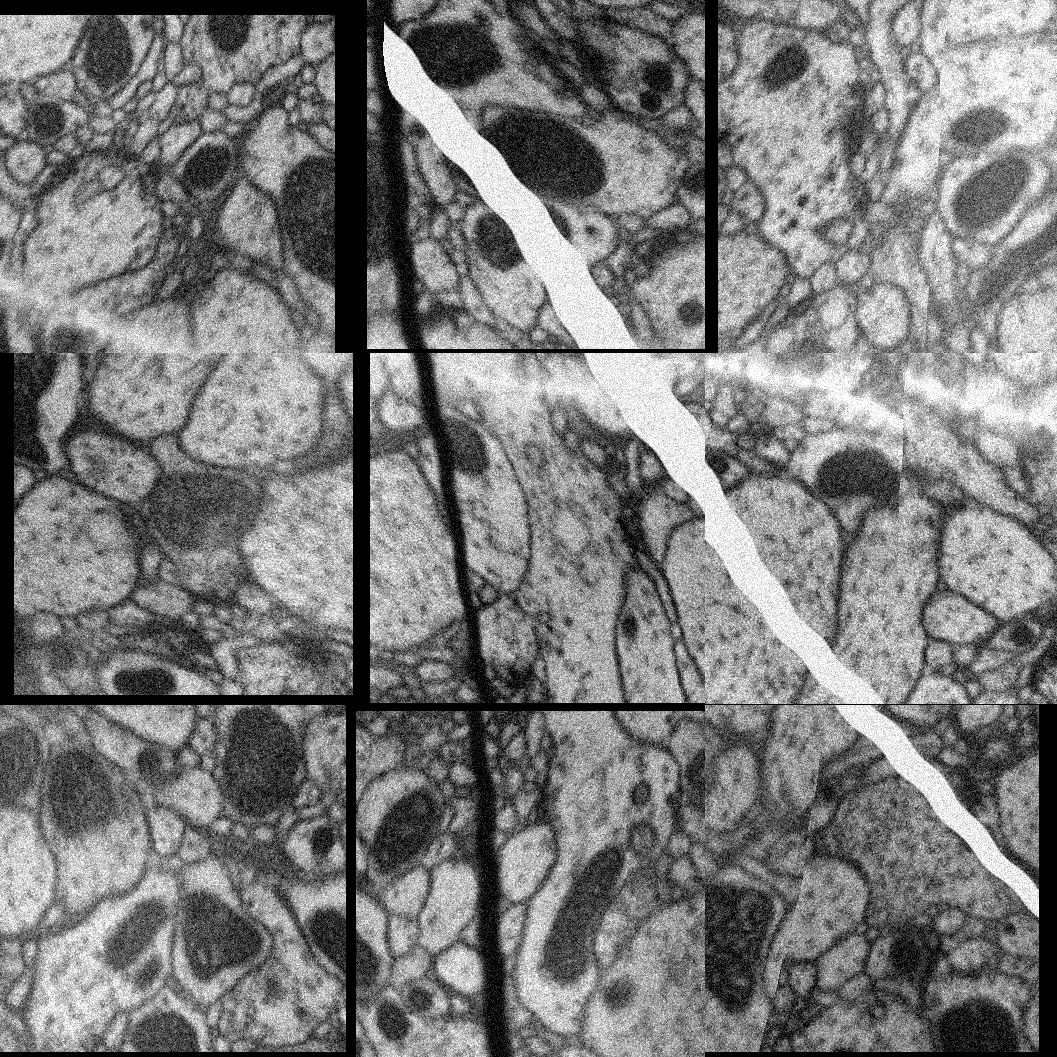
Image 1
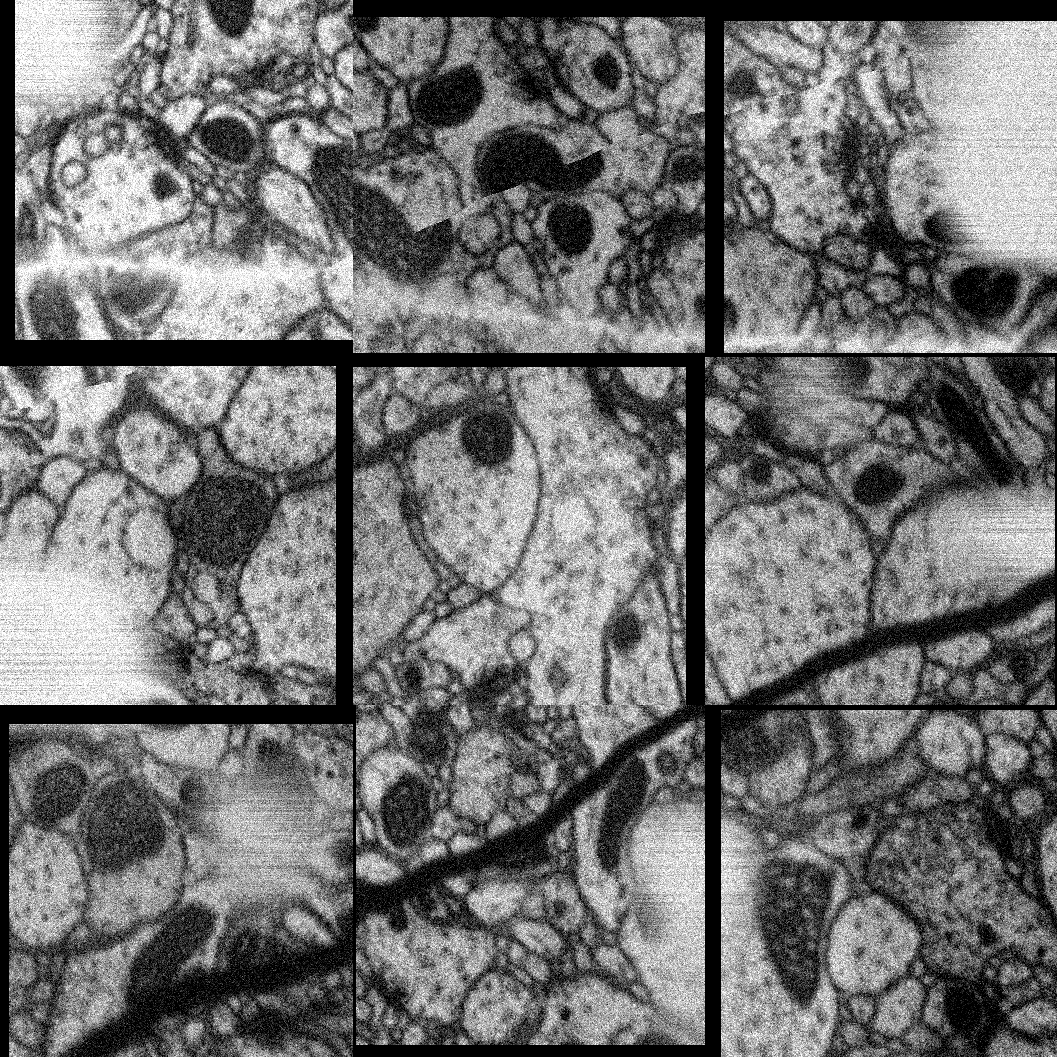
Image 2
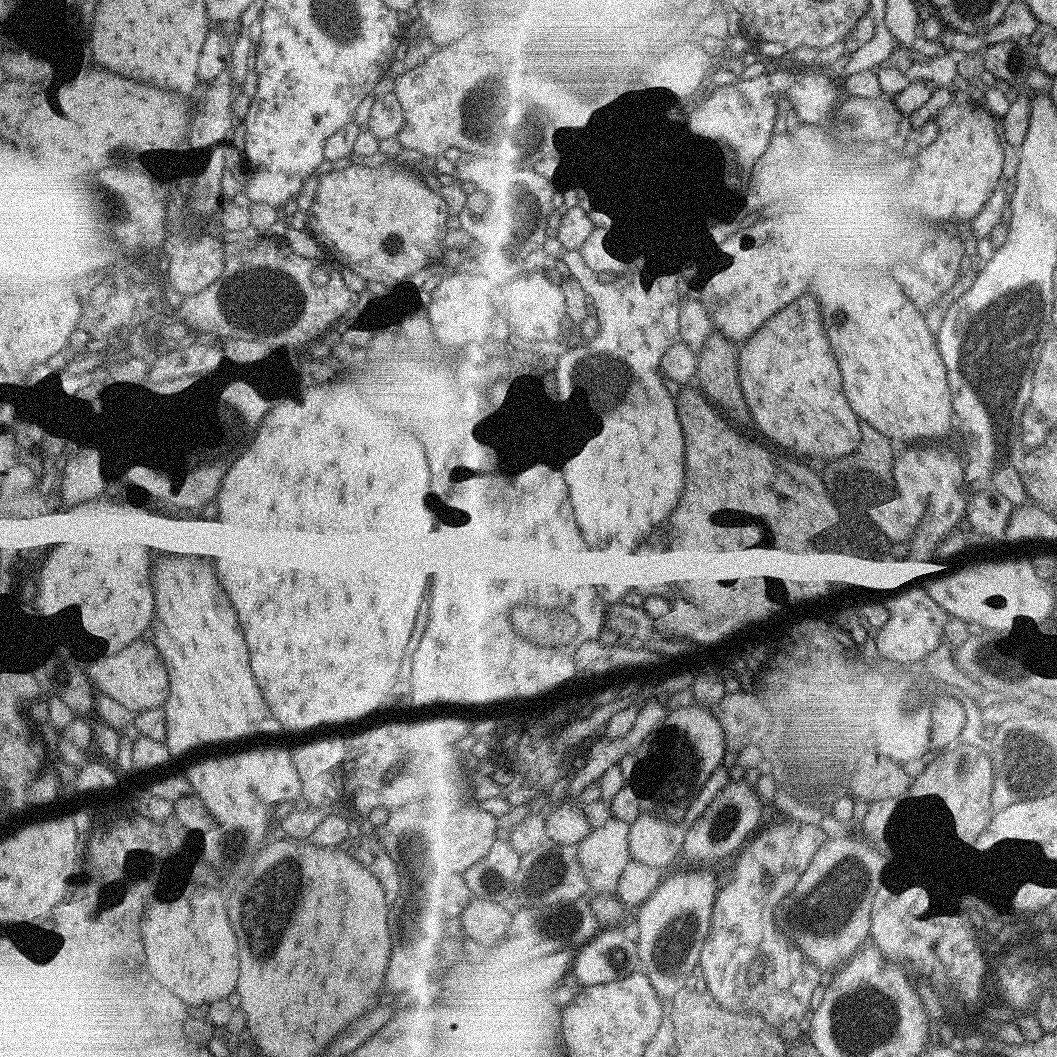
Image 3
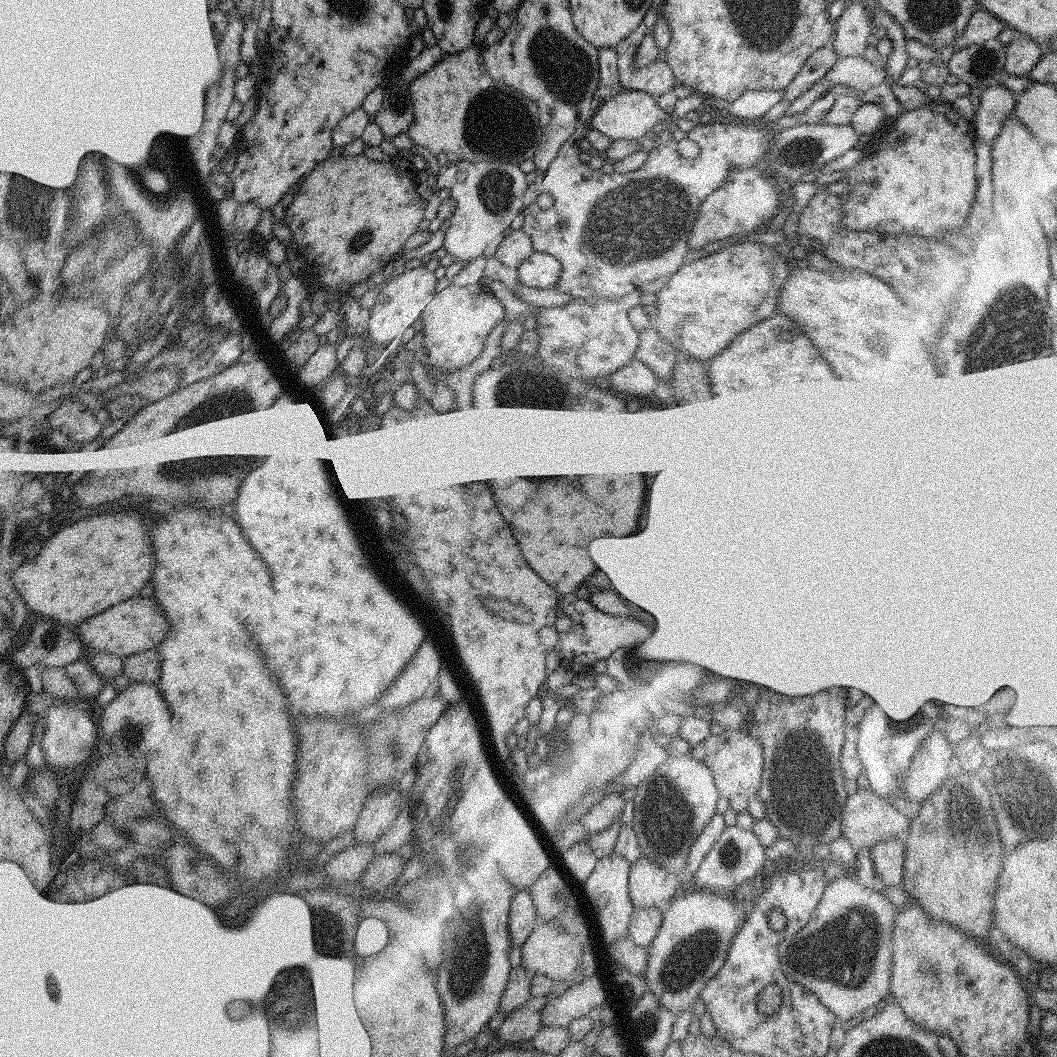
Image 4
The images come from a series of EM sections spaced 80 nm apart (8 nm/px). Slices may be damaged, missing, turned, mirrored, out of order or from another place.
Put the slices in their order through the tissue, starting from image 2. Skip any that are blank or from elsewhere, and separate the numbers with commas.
2, 1, 4, 3

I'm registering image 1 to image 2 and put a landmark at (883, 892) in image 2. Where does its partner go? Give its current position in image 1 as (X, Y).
(826, 864)

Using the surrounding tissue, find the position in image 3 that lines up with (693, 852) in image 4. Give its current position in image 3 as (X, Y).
(697, 814)

